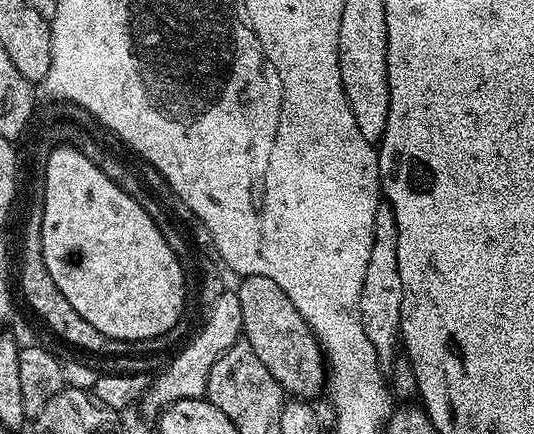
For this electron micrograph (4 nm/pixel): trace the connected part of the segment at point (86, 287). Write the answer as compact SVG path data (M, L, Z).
M54 146L47 158L45 177L45 192L43 194L43 256L44 264L48 268L48 273L52 276L52 281L56 282L61 294L68 298L69 305L72 306L81 318L90 322L102 334L107 341L112 340L154 340L157 336L162 336L165 332L170 332L178 324L178 319L182 316L182 311L186 308L186 276L182 273L183 261L178 259L172 252L168 242L165 241L158 224L136 202L127 192L120 190L112 178L108 178L81 153L79 148L73 146Z

